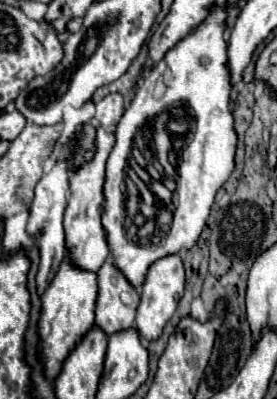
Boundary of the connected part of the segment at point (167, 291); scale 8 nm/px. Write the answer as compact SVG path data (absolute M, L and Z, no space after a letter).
M168 254L160 260L156 260L148 272L146 272L146 280L142 284L140 290L140 306L136 312L136 328L140 332L140 336L144 336L146 340L156 340L162 334L164 324L172 318L172 314L176 312L178 300L184 294L184 262L180 254Z

